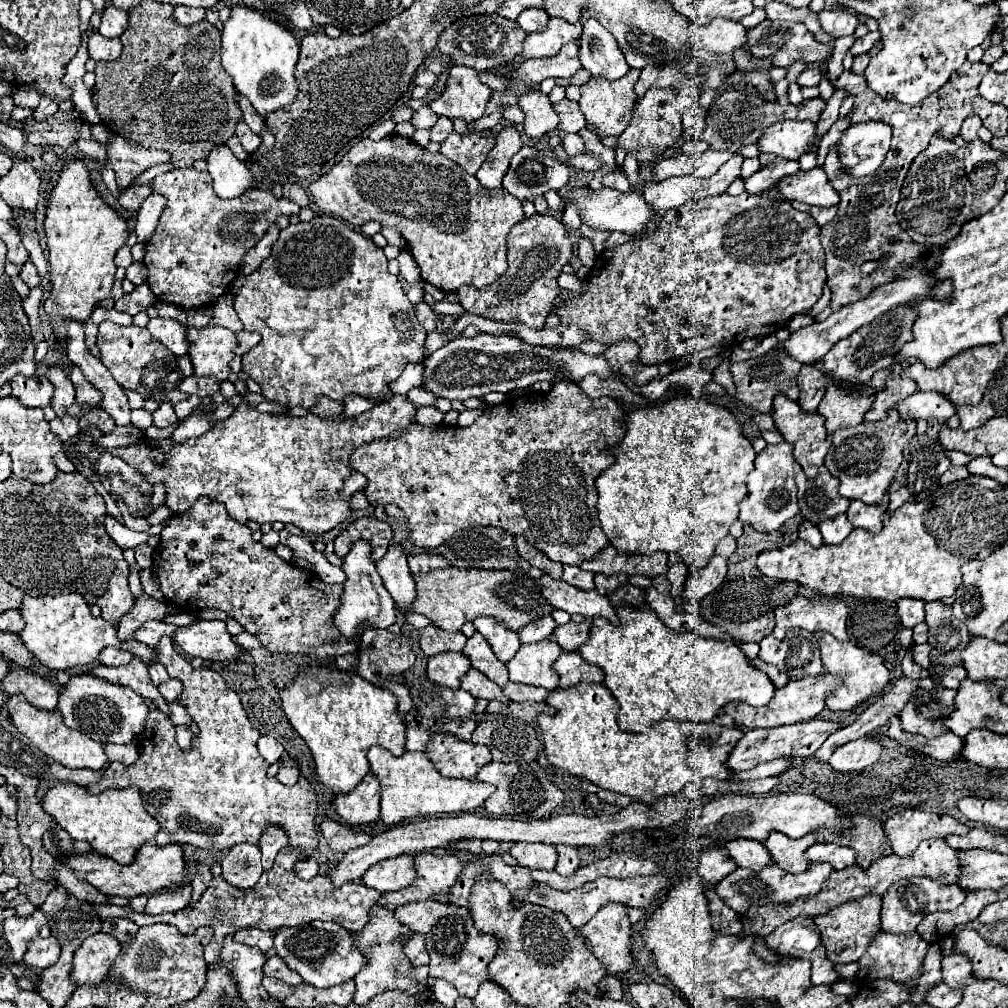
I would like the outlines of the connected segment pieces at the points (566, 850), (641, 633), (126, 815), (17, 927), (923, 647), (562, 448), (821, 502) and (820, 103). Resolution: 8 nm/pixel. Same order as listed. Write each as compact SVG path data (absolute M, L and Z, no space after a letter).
M556 846L558 852L558 862L556 862L556 872L562 876L570 876L578 870L580 858L578 858L578 848L574 846Z
M620 604L618 608L616 608L616 614L618 614L618 620L620 620L620 624L618 626L612 626L606 618L602 618L602 616L596 616L596 618L592 618L592 626L590 626L590 638L588 638L588 642L584 644L584 646L580 646L580 656L588 662L588 664L596 664L596 666L600 666L602 670L604 670L604 684L608 686L608 690L612 692L612 696L618 700L618 704L620 704L620 710L618 710L618 726L620 726L620 730L624 730L624 732L646 732L654 722L658 722L658 720L692 720L692 722L710 722L714 716L718 716L718 712L724 708L724 704L728 704L728 702L734 702L734 700L738 700L738 702L746 702L746 704L750 704L750 706L762 706L762 704L768 704L770 700L772 700L772 696L774 696L774 684L772 684L772 680L768 680L768 676L764 676L764 672L760 672L760 670L756 670L750 662L748 662L748 658L744 656L744 652L740 650L740 646L736 644L736 642L732 642L732 640L714 640L714 638L704 638L704 636L700 636L700 634L694 634L694 632L684 632L684 634L676 634L674 630L670 630L670 628L666 628L660 620L658 620L658 616L654 614L654 610L650 610L648 608L648 604L644 604L642 608L636 608L636 606L628 606L628 604Z
M58 782L46 792L42 808L56 820L58 826L72 834L74 840L86 840L98 854L108 856L120 864L130 864L134 860L136 848L152 840L158 832L158 822L144 810L140 790L136 786L108 788L94 796L84 786Z
M36 908L36 912L30 914L30 916L12 916L4 922L2 932L8 940L14 962L22 960L22 956L28 948L28 940L38 936L38 930L46 924L48 924L48 920L46 920L46 916L40 908Z
M918 644L914 646L914 660L916 664L920 664L922 668L928 668L930 666L930 644Z
M558 382L558 384L552 386L550 392L526 392L522 396L508 398L500 406L488 406L484 410L484 414L468 428L448 426L448 424L420 426L420 424L414 422L412 428L408 428L398 438L380 438L380 440L372 440L370 444L362 444L360 448L356 448L352 452L352 456L350 456L350 466L356 472L366 476L368 484L366 484L364 492L366 492L366 498L368 498L368 502L372 506L396 504L398 508L404 510L404 514L408 518L408 524L410 524L410 540L420 548L436 548L442 542L450 540L460 530L478 528L478 526L498 526L498 528L508 530L514 536L516 534L524 536L532 546L536 546L540 552L544 552L554 562L580 566L584 560L592 560L592 556L596 552L600 552L600 548L604 548L608 544L608 538L604 536L604 532L600 528L600 520L598 520L598 512L596 512L596 486L594 486L594 480L614 460L614 456L610 456L608 448L614 448L616 442L620 442L624 432L626 432L622 418L624 418L624 410L620 408L620 404L616 400L606 398L606 396L594 400L594 398L586 396L582 392L582 388L576 386L574 382Z
M796 464L796 484L798 484L798 506L800 514L818 524L824 518L842 514L848 510L850 500L838 494L838 480L828 472L826 466L820 468L816 478L808 478L802 472L802 466Z
M814 98L808 100L804 106L786 106L786 108L792 108L792 110L788 110L786 116L800 121L810 120L817 124L825 106L826 103L821 98Z

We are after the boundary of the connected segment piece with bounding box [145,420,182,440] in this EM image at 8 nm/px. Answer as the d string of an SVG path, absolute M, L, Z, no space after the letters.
M179 420L178 422L166 429L160 429L152 425L150 426L150 428L146 429L146 437L154 440L163 440L164 438L168 438L172 435L173 431L179 426L181 422L182 421Z

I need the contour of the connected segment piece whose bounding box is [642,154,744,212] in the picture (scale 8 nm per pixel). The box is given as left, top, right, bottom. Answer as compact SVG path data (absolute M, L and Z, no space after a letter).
M736 154L720 172L712 178L696 178L696 176L674 176L662 182L646 184L642 188L644 200L656 208L656 212L666 212L670 208L678 208L688 200L700 200L706 196L724 194L726 188L740 176L740 166L744 158Z

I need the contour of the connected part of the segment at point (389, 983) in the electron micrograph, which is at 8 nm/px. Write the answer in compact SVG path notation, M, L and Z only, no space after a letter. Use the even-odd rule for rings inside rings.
M372 906L368 912L368 924L360 932L352 932L356 948L364 954L366 966L356 974L356 996L354 1002L366 1006L368 1000L384 990L402 990L402 992L424 992L428 988L428 968L426 966L412 966L408 956L404 954L404 942L414 934L410 928L400 924L394 914L384 906Z

